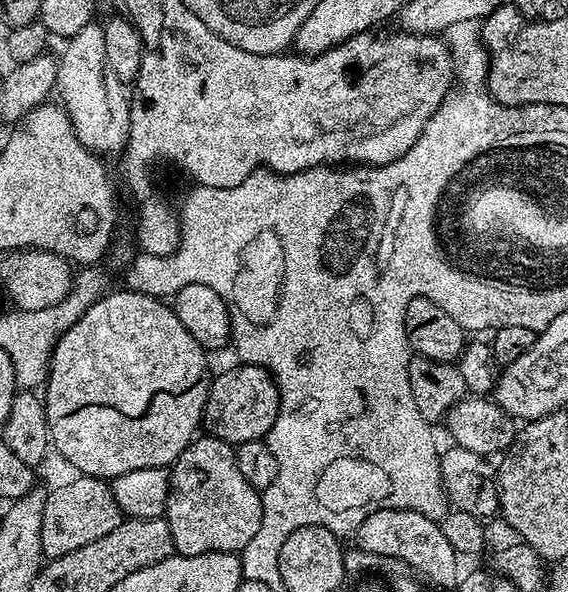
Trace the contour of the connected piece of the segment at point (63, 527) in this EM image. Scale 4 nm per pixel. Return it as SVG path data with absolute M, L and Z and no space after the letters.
M81 475L74 483L65 483L62 487L50 490L43 505L42 515L42 553L46 560L58 559L99 537L107 537L123 521L123 513L115 501L110 484L92 475Z

